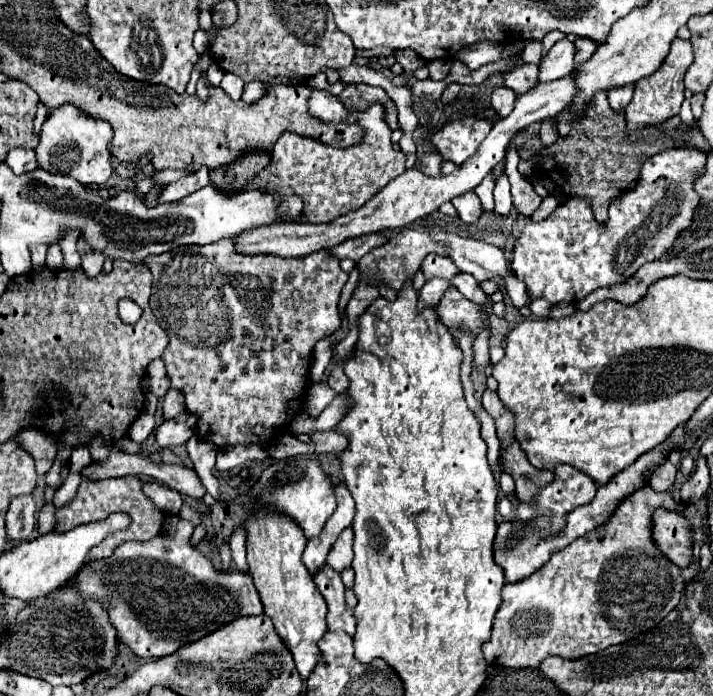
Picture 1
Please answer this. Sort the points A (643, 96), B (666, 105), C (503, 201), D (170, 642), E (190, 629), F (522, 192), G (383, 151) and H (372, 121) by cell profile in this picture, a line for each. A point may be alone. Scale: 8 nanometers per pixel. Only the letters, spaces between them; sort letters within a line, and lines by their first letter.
A B
C
D E
F
G H

